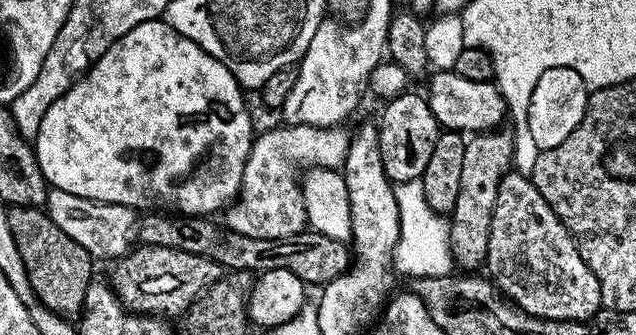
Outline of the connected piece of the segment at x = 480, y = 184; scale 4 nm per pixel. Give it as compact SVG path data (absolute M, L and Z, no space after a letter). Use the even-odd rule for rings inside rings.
M504 130L481 132L467 140L465 155L461 158L461 187L457 189L457 206L449 214L451 224L451 256L463 270L475 270L487 259L489 230L493 206L497 206L497 190L501 178L512 167L511 155L515 140Z

